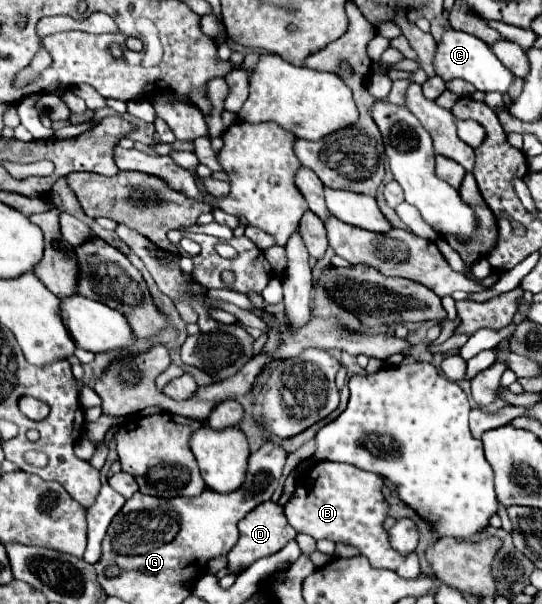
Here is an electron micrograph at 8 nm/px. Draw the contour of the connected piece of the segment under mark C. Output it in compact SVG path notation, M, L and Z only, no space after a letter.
M449 29L443 33L441 43L437 45L437 55L435 55L435 71L437 75L441 75L445 81L453 79L453 77L461 77L465 81L469 81L471 85L475 85L475 89L479 91L497 91L497 93L509 93L511 85L515 83L515 75L511 75L511 71L507 71L507 67L503 67L503 63L495 57L495 53L491 51L491 47L469 35L469 33L459 33L455 29Z

